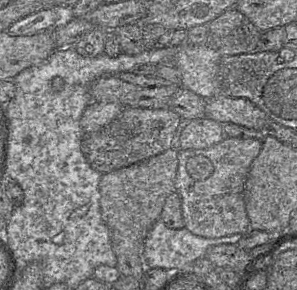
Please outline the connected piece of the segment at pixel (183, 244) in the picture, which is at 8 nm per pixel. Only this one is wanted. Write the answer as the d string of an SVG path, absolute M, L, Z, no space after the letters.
M158 219L148 232L143 251L146 269L164 269L167 272L181 270L195 260L205 257L209 247L221 244L237 244L242 235L221 238L203 238L187 228L171 229Z

